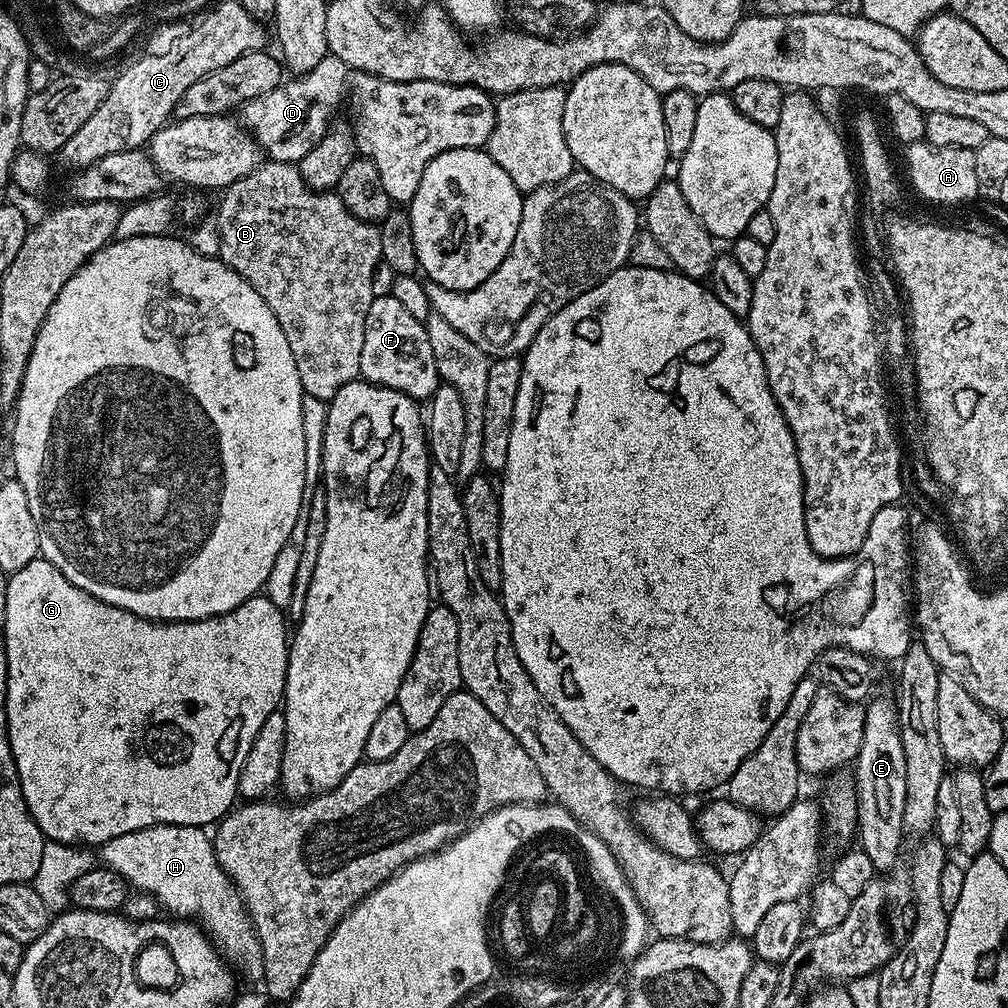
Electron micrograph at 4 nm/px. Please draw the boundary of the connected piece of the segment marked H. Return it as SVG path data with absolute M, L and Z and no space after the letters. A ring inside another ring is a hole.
M159 824L142 830L134 830L130 834L122 834L110 842L106 842L99 849L103 867L117 872L123 880L137 893L148 893L156 899L165 913L173 917L195 922L204 929L205 936L211 940L217 952L234 966L235 971L241 977L248 980L263 981L264 959L262 958L262 946L248 917L248 911L244 908L244 900L240 891L233 884L232 879L222 870L222 866L216 857L216 845L213 837L208 836L203 827L182 826L181 824Z

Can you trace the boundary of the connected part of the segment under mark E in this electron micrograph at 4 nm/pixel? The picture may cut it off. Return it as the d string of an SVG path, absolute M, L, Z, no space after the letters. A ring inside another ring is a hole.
M878 696L867 701L862 746L854 761L856 830L858 847L870 857L870 862L874 862L877 873L887 874L897 867L896 859L906 839L906 754L902 754L902 738L900 724L896 721L895 705L889 697L887 700L884 696Z

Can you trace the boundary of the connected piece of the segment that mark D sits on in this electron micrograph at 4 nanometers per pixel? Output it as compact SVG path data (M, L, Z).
M329 54L305 76L296 76L289 84L288 81L282 82L277 88L270 90L270 94L262 94L262 98L254 98L243 105L243 127L248 129L261 153L269 161L281 166L299 165L300 160L306 158L312 147L330 131L328 119L331 118L332 111L339 106L340 99L344 96L344 88L351 84L352 104L356 107L356 151L363 159L374 162L378 175L382 177L382 187L386 194L390 194L392 201L400 206L411 205L426 166L430 166L430 162L438 158L438 154L459 148L483 149L490 138L490 130L494 130L496 125L496 105L493 97L481 88L473 88L470 84L443 84L429 80L382 80L378 76L369 76L367 72L356 72L353 75L348 64L342 62L342 58Z

